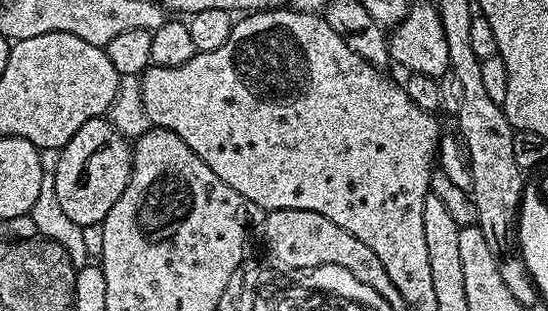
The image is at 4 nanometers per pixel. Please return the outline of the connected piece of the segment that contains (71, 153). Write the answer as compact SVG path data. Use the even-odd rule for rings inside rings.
M98 118L83 122L79 130L60 149L57 165L52 169L55 174L55 194L63 205L67 218L86 230L100 225L106 214L119 202L119 194L127 190L127 182L133 169L133 150L130 141L115 130L108 119Z

